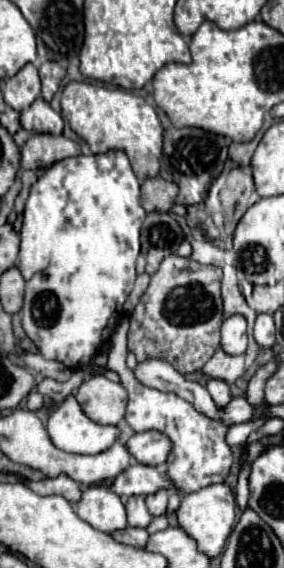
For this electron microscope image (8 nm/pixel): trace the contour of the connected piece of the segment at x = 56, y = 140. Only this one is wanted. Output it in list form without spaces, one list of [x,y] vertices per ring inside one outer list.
[[[32,134],[20,148],[20,154],[22,154],[20,166],[24,170],[38,170],[38,168],[48,168],[56,160],[78,156],[80,146],[64,136]]]

